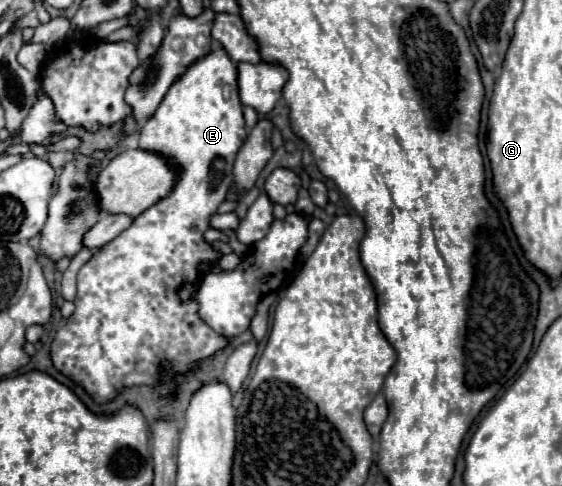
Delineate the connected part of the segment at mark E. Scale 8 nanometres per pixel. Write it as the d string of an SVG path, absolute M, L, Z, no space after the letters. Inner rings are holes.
M217 46L187 66L167 90L153 118L147 120L141 130L139 148L165 154L171 164L181 170L181 178L171 196L139 214L123 234L99 248L99 252L79 270L75 312L53 338L53 366L61 374L83 384L97 402L111 400L123 386L155 384L157 366L163 362L173 364L177 372L187 372L197 360L215 354L229 342L197 316L195 292L201 280L199 262L211 262L213 272L221 270L215 264L221 254L203 240L203 232L209 228L209 216L217 212L217 206L227 196L233 182L233 160L245 138L247 130L237 90L237 64L221 46Z

